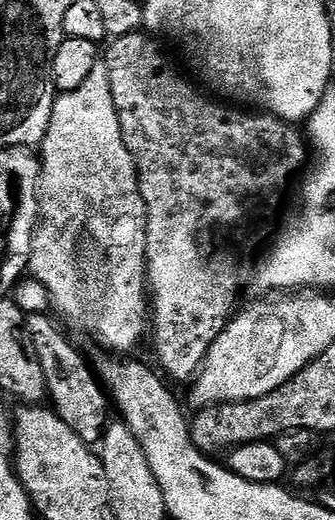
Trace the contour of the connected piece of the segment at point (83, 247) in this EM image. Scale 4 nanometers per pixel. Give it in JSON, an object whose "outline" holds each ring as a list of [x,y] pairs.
{"outline":[[[105,63],[92,67],[88,79],[76,91],[55,96],[48,135],[40,146],[40,160],[44,200],[38,231],[30,247],[29,272],[33,280],[46,288],[51,306],[66,316],[72,328],[99,341],[106,348],[103,350],[133,354],[130,352],[141,343],[142,332],[148,329],[146,204],[140,195],[138,168],[120,131],[112,99],[112,79],[108,79]]]}

